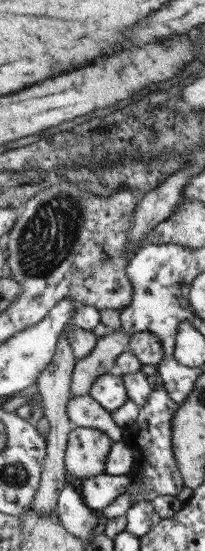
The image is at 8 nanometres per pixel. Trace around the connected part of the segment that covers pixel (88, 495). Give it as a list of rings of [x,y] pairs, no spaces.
[[[103,472],[89,478],[82,478],[81,486],[76,488],[83,496],[83,502],[90,509],[99,510],[123,494],[131,478],[131,475],[109,475]]]

